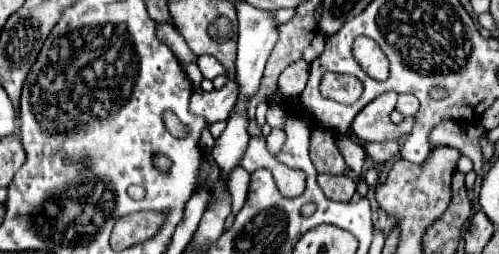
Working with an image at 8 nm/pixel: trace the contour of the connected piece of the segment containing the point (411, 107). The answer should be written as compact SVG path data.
M404 93L404 95L398 95L398 105L396 105L396 109L404 115L404 117L410 117L410 115L416 115L416 111L418 111L418 101L416 101L416 97L414 95L410 95L410 93Z

